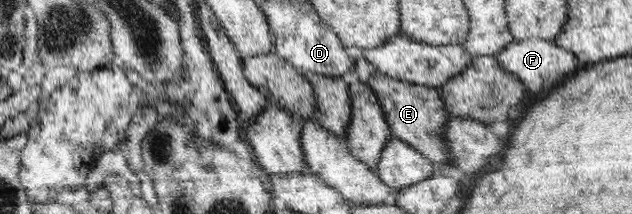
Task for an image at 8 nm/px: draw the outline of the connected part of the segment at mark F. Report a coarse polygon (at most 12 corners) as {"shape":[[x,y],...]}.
{"shape":[[539,38],[496,57],[532,93],[550,91],[582,66]]}

